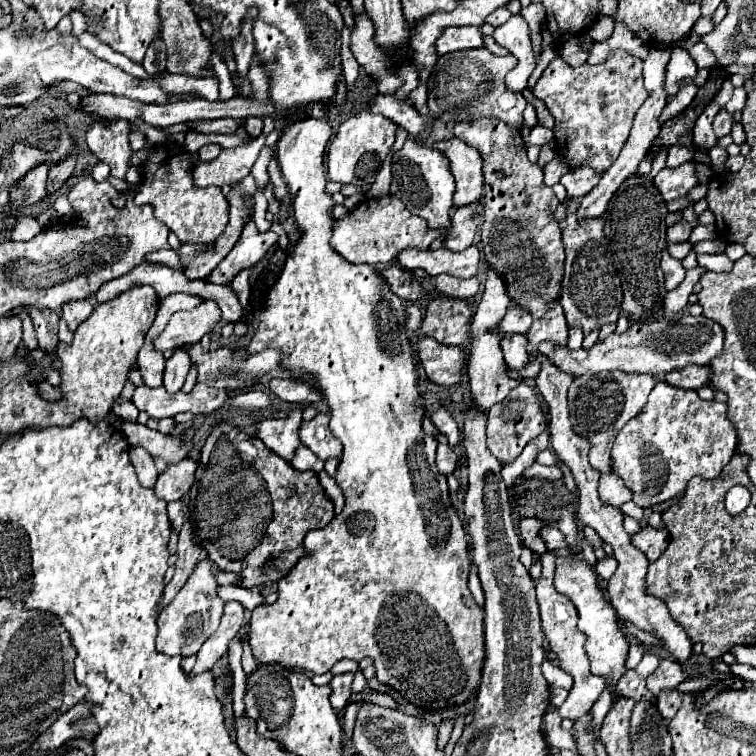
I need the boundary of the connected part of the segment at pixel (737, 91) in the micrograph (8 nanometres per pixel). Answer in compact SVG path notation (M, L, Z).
M736 87L734 89L732 100L730 100L724 108L731 114L734 114L736 111L742 111L745 106L747 94L743 87Z

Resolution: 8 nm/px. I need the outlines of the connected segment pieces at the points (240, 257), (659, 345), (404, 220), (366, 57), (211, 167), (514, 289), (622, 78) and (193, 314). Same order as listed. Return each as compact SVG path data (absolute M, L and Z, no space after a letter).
M246 222L242 230L242 238L238 238L238 246L230 250L230 254L214 268L214 274L210 274L208 282L214 284L230 284L232 278L248 266L254 266L268 248L278 240L274 232L258 232L254 222Z
M684 312L680 320L676 318L668 324L668 320L658 320L648 326L632 324L624 334L610 334L604 342L596 342L590 350L568 350L566 346L556 346L552 342L538 344L538 352L548 356L558 368L572 376L582 374L598 374L604 370L624 370L624 372L640 372L650 374L656 378L664 378L670 370L682 370L688 364L710 364L718 354L722 354L724 344L724 330L718 322L708 320L704 316L690 316Z
M382 196L364 200L360 206L356 206L348 218L338 220L338 226L334 224L332 242L339 242L339 247L332 247L342 254L352 264L392 264L394 258L406 250L406 248L418 248L428 250L430 244L440 238L444 230L432 230L426 226L424 218L418 218L408 212L406 206L396 196Z
M366 14L356 16L356 26L352 30L350 48L360 62L360 66L378 80L378 92L380 94L394 94L394 90L402 84L398 78L394 78L390 54L384 54L382 48L374 44L374 26Z
M262 118L264 122L264 130L258 138L254 138L252 142L248 142L246 146L236 146L232 150L222 150L220 156L212 162L200 162L194 166L194 182L198 186L234 186L234 182L242 180L252 164L256 162L266 136L276 128L276 120L274 118Z
M482 118L456 124L454 136L476 148L484 160L482 246L486 262L506 280L512 302L524 306L532 318L542 318L548 302L560 296L564 276L564 244L552 216L558 198L542 182L542 170L528 160L518 130L494 118Z
M614 52L610 54L610 58L602 64L590 66L590 64L582 64L578 68L572 68L570 64L566 64L560 56L556 56L548 68L542 72L542 76L538 78L536 86L532 88L534 98L542 100L546 104L546 108L550 110L550 114L556 120L556 128L554 128L554 140L564 156L564 160L568 162L570 168L594 168L596 172L608 170L610 164L614 162L614 158L618 158L628 134L630 134L630 126L632 126L632 118L638 112L638 108L646 102L646 88L644 88L644 80L642 80L642 60L630 56L628 52Z
M204 300L200 306L188 312L176 312L164 332L154 338L154 350L166 352L182 344L196 344L218 322L220 308L212 300Z

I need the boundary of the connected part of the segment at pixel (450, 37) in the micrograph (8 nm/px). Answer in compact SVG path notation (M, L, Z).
M464 26L464 28L448 28L436 40L436 54L442 56L454 50L466 48L480 48L482 46L482 32L478 26Z

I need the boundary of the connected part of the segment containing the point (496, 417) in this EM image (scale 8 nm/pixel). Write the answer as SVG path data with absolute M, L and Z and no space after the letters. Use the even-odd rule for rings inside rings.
M520 384L516 386L508 398L504 398L502 402L494 404L490 410L488 410L488 419L486 425L487 434L487 447L494 452L496 458L500 458L500 464L506 466L506 464L512 464L522 448L532 440L536 438L538 434L542 434L546 430L546 418L544 418L544 412L540 408L540 400L536 398L536 392L530 384Z

